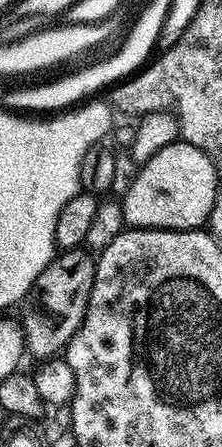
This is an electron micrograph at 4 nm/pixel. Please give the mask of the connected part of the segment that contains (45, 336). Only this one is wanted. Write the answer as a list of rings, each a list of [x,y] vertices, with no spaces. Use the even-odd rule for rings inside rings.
[[[84,248],[60,250],[41,272],[34,287],[36,306],[40,310],[24,318],[25,344],[29,355],[33,354],[36,360],[55,358],[67,347],[86,316],[95,275],[96,258]]]

